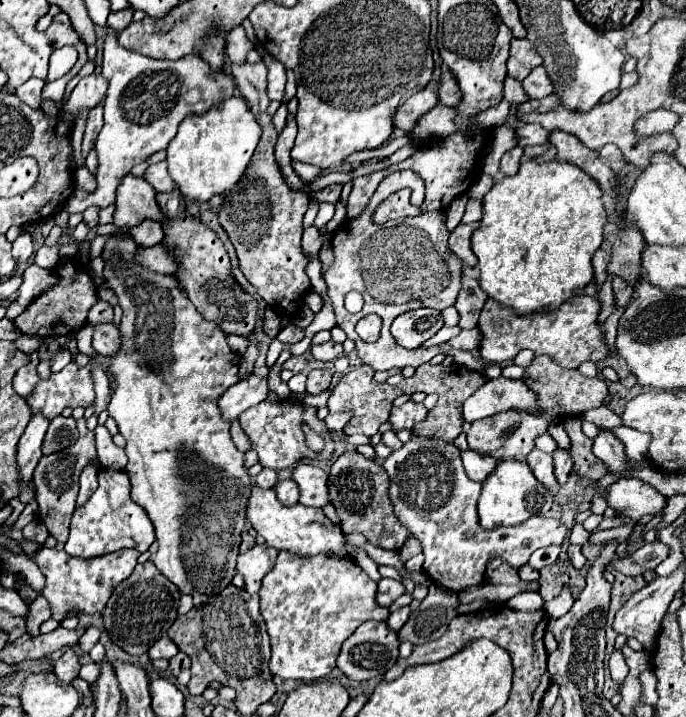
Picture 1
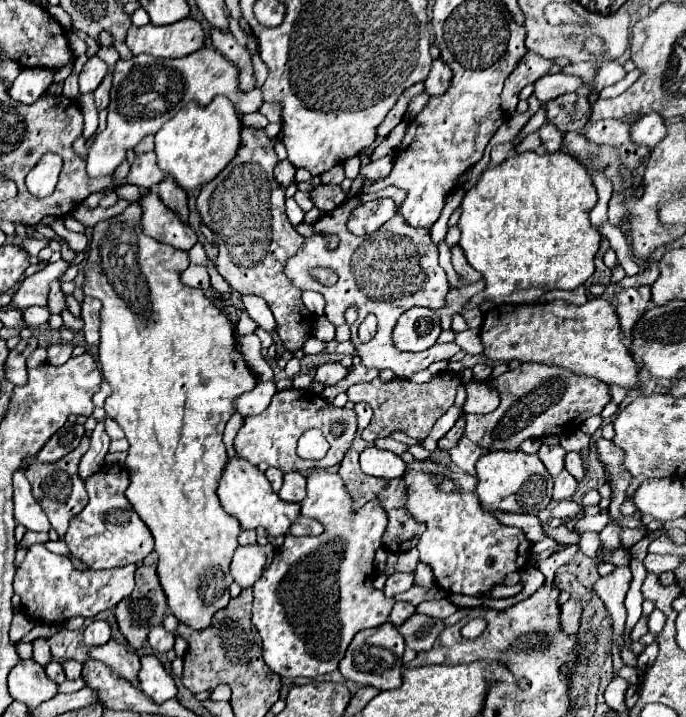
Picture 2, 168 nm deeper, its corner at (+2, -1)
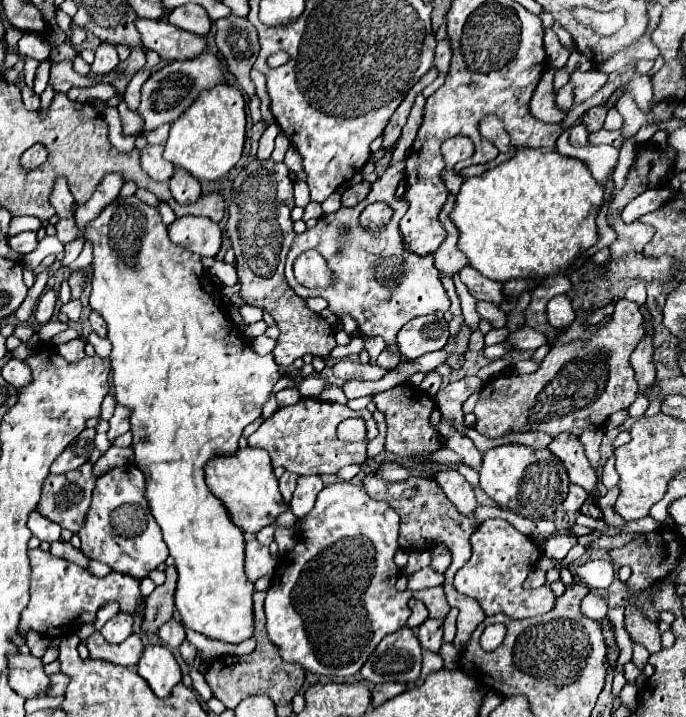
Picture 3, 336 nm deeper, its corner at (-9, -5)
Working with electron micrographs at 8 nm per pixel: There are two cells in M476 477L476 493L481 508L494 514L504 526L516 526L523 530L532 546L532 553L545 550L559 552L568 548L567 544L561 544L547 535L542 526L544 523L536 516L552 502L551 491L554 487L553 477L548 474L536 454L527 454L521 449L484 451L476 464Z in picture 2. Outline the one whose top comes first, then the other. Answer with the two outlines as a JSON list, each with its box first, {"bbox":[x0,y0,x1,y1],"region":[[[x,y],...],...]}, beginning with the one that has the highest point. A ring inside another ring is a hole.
[{"bbox":[476,450,553,515],"region":[[[519,450],[486,452],[476,464],[477,496],[483,510],[494,513],[536,515],[552,502],[553,477],[536,454]]]},{"bbox":[494,513,568,553],"region":[[[494,513],[497,520],[504,526],[516,526],[525,532],[527,540],[532,546],[532,553],[540,553],[545,550],[559,552],[568,548],[567,544],[561,544],[547,535],[543,528],[543,522],[536,515],[523,515],[514,513]]]}]

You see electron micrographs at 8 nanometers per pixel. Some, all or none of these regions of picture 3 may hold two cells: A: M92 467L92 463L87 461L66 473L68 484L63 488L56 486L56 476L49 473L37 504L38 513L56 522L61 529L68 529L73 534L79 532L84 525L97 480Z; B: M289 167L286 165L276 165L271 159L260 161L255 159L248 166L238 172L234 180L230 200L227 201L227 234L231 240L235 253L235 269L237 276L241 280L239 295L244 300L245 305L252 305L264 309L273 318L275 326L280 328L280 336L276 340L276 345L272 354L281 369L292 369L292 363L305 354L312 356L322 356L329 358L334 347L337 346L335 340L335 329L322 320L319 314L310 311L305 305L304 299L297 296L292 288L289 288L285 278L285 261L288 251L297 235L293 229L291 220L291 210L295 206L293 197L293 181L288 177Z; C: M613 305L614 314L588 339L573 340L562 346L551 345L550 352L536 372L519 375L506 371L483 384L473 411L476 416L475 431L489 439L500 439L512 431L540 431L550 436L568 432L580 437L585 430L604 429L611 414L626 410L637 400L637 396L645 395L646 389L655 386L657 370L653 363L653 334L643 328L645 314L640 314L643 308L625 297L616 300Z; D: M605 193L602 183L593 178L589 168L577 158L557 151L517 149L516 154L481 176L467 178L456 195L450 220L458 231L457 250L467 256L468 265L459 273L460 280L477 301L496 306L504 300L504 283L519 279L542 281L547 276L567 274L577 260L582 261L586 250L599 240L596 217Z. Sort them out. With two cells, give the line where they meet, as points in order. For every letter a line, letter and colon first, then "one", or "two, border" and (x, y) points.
A: one
B: one
C: two, border (646, 332), (629, 356), (637, 382), (637, 395)
D: two, border (469, 262), (486, 277), (503, 283)

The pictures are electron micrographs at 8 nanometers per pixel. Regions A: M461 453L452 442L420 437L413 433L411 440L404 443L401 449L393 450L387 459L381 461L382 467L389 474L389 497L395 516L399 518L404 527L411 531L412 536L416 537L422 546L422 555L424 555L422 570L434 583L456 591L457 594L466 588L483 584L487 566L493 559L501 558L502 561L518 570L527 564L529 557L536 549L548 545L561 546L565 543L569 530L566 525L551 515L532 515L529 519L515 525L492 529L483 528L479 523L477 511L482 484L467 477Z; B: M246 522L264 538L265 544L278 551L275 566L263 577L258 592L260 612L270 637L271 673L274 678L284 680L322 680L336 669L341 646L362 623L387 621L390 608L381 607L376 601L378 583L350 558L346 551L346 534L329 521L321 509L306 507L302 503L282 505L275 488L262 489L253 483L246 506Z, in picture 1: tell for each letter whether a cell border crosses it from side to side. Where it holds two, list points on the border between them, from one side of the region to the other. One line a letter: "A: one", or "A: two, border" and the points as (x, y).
A: one
B: two, border (278, 552), (284, 549), (302, 555), (312, 555), (321, 552), (348, 555)

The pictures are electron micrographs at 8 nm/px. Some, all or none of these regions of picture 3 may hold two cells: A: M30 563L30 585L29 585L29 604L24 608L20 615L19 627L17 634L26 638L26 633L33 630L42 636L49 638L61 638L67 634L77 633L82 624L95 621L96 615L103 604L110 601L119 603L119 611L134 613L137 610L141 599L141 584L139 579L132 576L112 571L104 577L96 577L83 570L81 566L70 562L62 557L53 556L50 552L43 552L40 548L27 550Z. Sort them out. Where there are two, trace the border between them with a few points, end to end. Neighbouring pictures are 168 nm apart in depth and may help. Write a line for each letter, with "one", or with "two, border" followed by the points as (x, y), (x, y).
A: one

